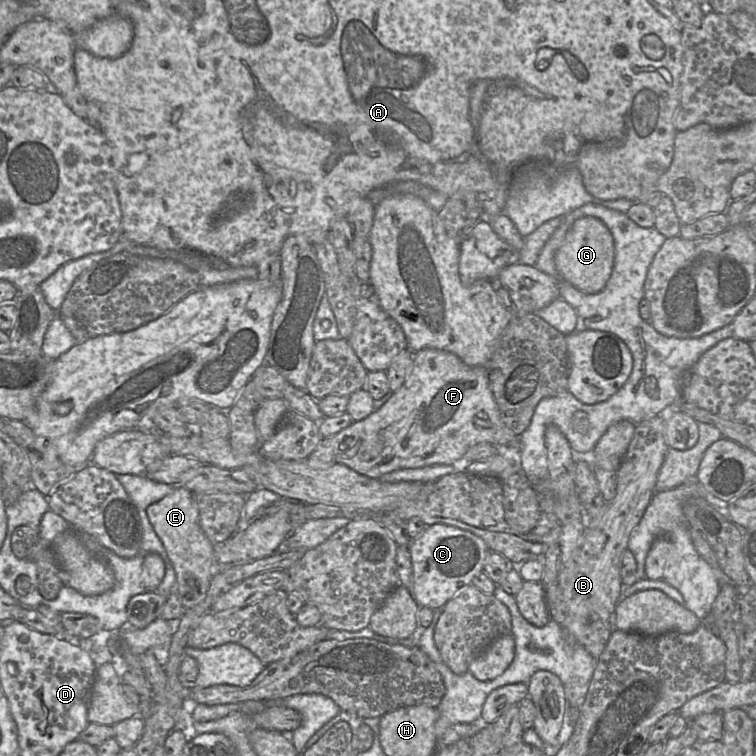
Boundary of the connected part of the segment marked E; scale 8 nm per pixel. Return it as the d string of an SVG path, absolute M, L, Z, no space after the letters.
M175 486L171 493L149 505L146 511L175 570L174 592L184 608L190 609L205 598L215 573L215 545L201 529L195 494L185 487Z

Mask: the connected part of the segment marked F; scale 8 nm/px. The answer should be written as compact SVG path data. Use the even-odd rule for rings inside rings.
M425 348L414 354L405 382L380 409L363 420L353 421L337 434L323 438L308 457L307 464L312 469L344 464L359 474L379 479L384 474L405 468L451 465L469 448L482 442L495 446L518 446L518 437L501 421L490 389L487 367L470 367L451 352Z

